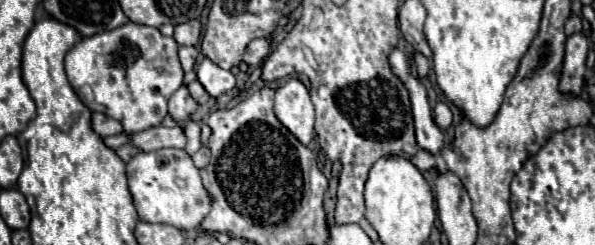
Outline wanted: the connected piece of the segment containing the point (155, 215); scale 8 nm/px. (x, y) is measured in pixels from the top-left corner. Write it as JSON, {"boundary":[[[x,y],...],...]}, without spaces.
{"boundary":[[[159,149],[153,153],[137,153],[127,163],[129,191],[141,221],[167,223],[177,229],[197,229],[211,209],[211,201],[201,183],[199,169],[193,165],[185,149]]]}

